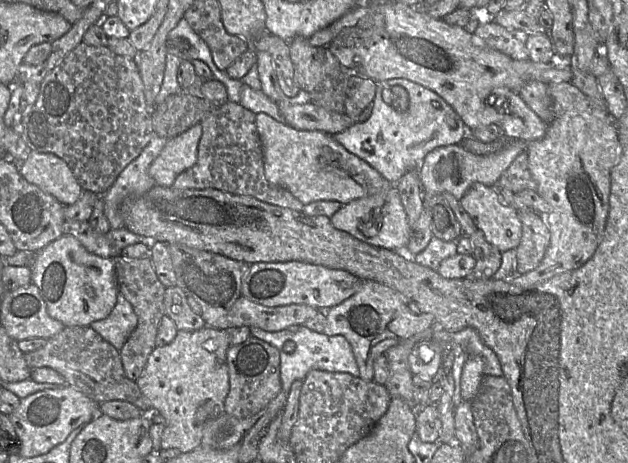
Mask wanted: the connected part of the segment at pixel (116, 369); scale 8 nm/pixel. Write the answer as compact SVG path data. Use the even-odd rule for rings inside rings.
M91 326L65 327L60 333L49 338L43 347L26 353L25 360L31 369L50 367L56 370L66 379L68 385L99 404L124 400L144 412L152 412L151 402L143 395L138 384L126 375L120 350L117 350Z

